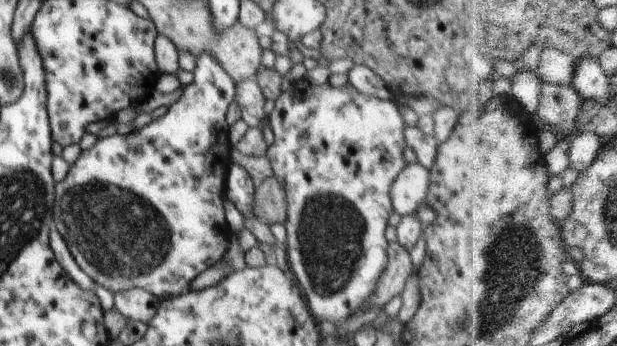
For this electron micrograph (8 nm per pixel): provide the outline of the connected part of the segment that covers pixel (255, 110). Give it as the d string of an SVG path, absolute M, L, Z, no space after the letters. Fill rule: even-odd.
M255 79L244 80L236 83L235 101L243 113L243 119L250 128L261 127L268 120L264 112L266 98Z

